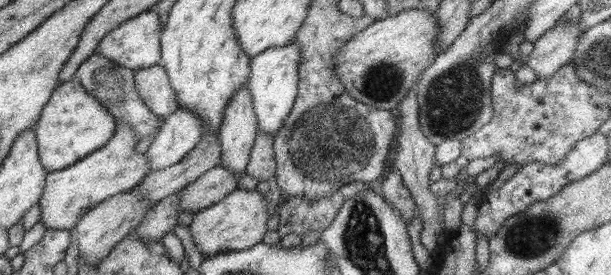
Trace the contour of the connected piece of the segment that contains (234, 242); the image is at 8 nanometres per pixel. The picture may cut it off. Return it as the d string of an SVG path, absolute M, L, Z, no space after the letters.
M235 188L229 195L209 207L197 210L187 226L195 248L211 257L227 251L245 251L255 243L261 243L267 232L267 202L257 190Z

